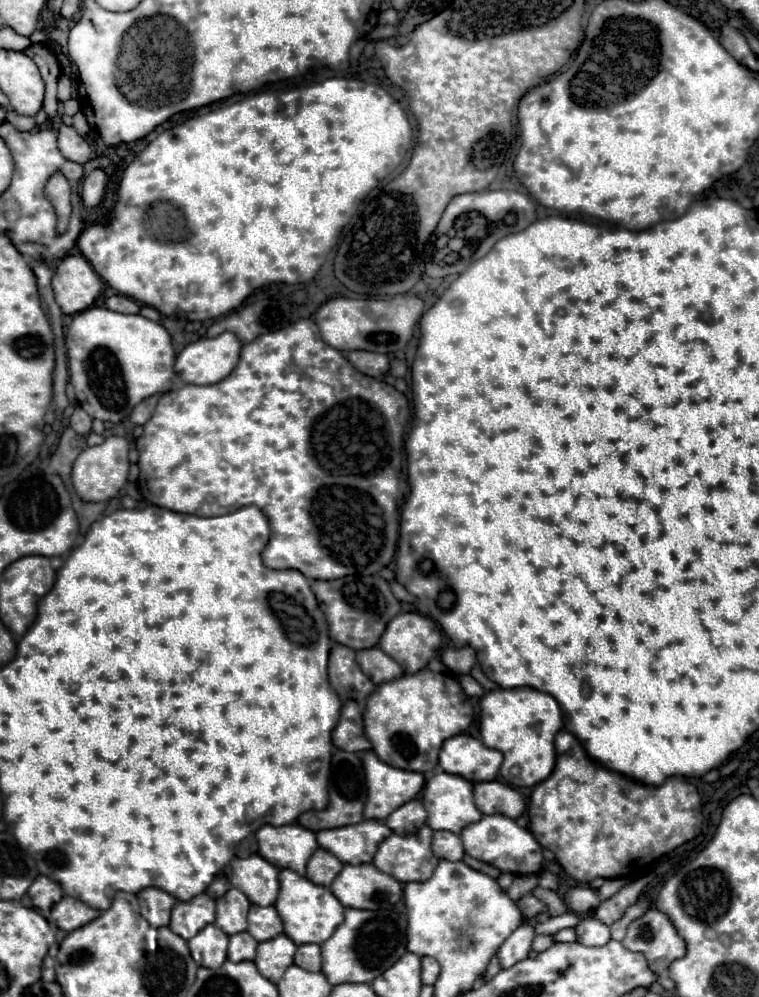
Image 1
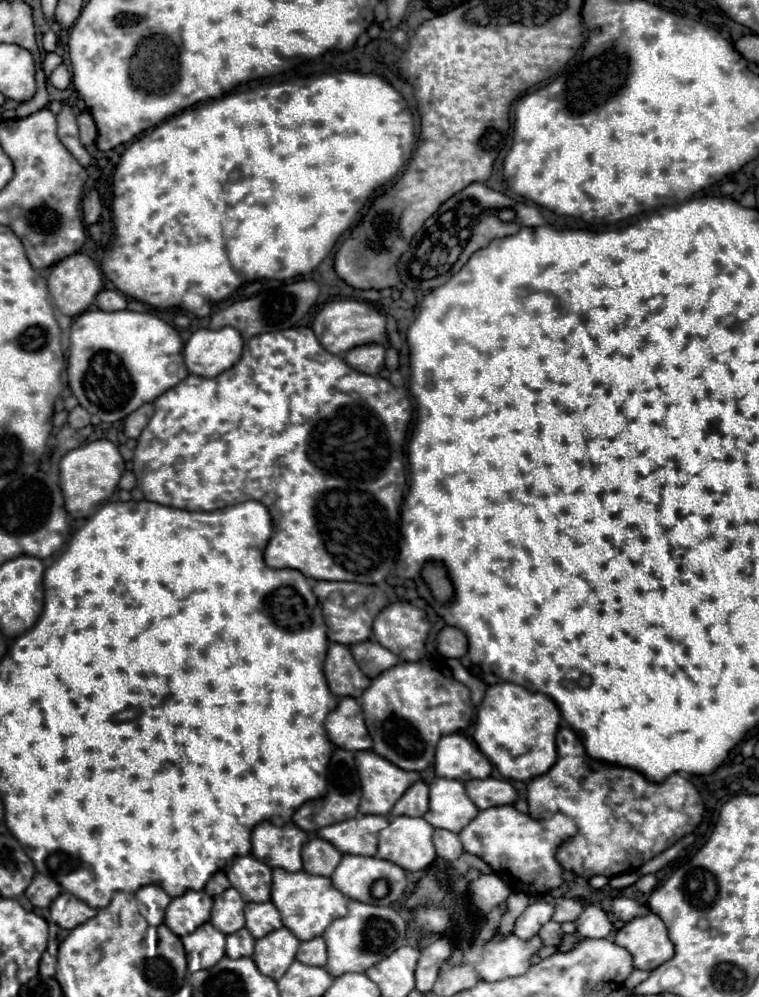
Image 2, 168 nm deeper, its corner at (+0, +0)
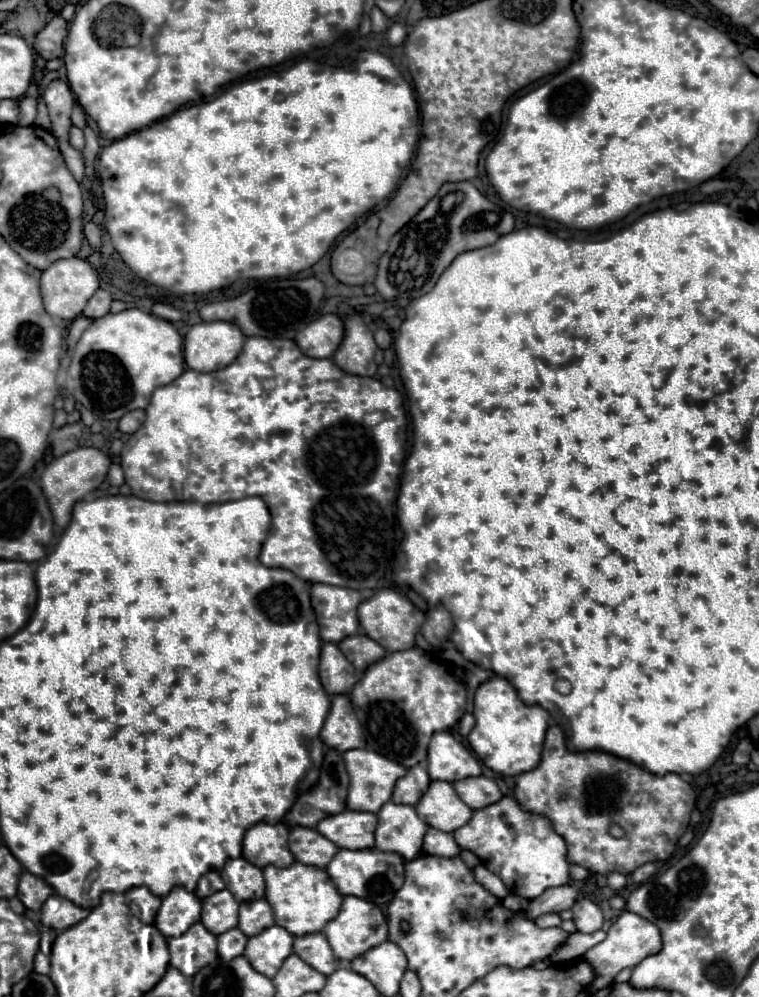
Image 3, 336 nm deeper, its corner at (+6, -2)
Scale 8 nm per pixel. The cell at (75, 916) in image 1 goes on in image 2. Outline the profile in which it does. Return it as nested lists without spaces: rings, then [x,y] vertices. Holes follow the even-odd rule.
[[[60,893],[50,905],[50,919],[62,929],[74,929],[96,915],[96,909],[88,907],[84,901],[70,893]]]

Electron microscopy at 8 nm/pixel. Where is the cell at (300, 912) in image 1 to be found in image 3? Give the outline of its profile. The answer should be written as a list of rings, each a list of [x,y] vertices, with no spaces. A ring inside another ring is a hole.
[[[294,861],[286,869],[268,865],[264,867],[264,879],[266,879],[266,901],[270,901],[270,907],[274,909],[274,919],[280,927],[284,927],[292,935],[318,933],[324,929],[328,921],[332,921],[338,915],[342,895],[336,891],[334,883],[330,881],[324,869],[302,865],[298,861]]]

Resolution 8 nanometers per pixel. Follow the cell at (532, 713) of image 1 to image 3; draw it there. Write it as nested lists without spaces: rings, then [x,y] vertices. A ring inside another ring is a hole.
[[[496,675],[476,689],[474,717],[476,725],[468,735],[468,743],[488,769],[506,777],[514,777],[538,765],[550,721],[550,713],[544,707],[526,705],[518,697],[516,689],[504,677]]]

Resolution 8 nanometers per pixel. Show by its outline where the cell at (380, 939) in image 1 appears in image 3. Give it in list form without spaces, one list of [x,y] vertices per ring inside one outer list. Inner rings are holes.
[[[344,897],[340,915],[326,925],[324,935],[330,941],[330,947],[334,949],[334,957],[338,957],[338,961],[350,963],[362,957],[362,953],[388,941],[388,919],[380,911],[380,907],[376,907],[374,903],[364,901],[360,897]]]

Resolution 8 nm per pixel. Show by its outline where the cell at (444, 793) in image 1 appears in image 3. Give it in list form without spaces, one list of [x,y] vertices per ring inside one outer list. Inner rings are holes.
[[[432,781],[430,789],[422,795],[422,801],[418,801],[416,813],[430,827],[446,833],[454,833],[472,817],[472,809],[454,793],[452,783],[448,781]]]

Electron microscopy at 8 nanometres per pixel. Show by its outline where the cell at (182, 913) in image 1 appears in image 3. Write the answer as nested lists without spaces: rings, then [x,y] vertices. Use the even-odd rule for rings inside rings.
[[[174,887],[168,897],[162,899],[162,907],[156,915],[154,925],[164,937],[180,937],[190,925],[200,921],[202,903],[184,887]]]

